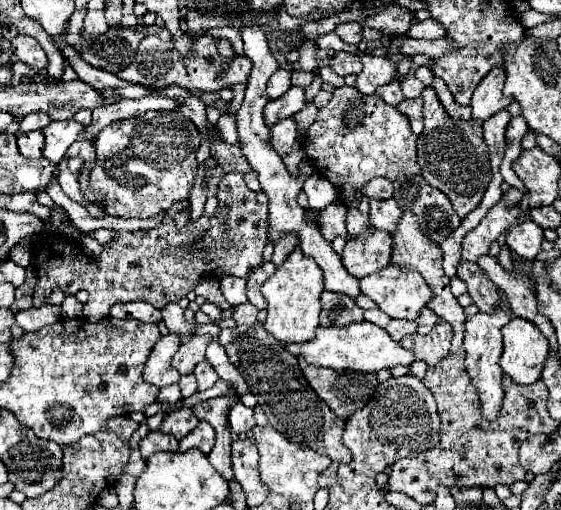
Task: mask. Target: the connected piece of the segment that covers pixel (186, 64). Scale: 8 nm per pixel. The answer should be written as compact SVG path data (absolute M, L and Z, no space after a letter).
M146 35L136 51L136 57L130 65L126 65L124 69L120 69L116 73L116 77L132 83L132 85L142 85L148 89L166 89L170 85L178 85L182 89L196 89L196 91L218 91L224 87L230 87L234 83L246 81L248 73L250 73L252 65L248 57L238 57L230 69L226 69L226 77L222 77L222 81L218 81L218 77L214 77L214 73L218 73L218 49L214 49L214 37L204 35L192 41L192 53L190 55L182 55L176 51L172 41L162 41L158 35Z

